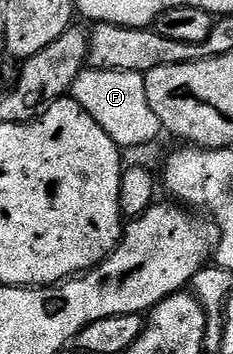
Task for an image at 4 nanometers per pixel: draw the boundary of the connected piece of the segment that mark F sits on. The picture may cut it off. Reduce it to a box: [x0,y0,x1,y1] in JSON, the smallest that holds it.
[72,70,164,149]

